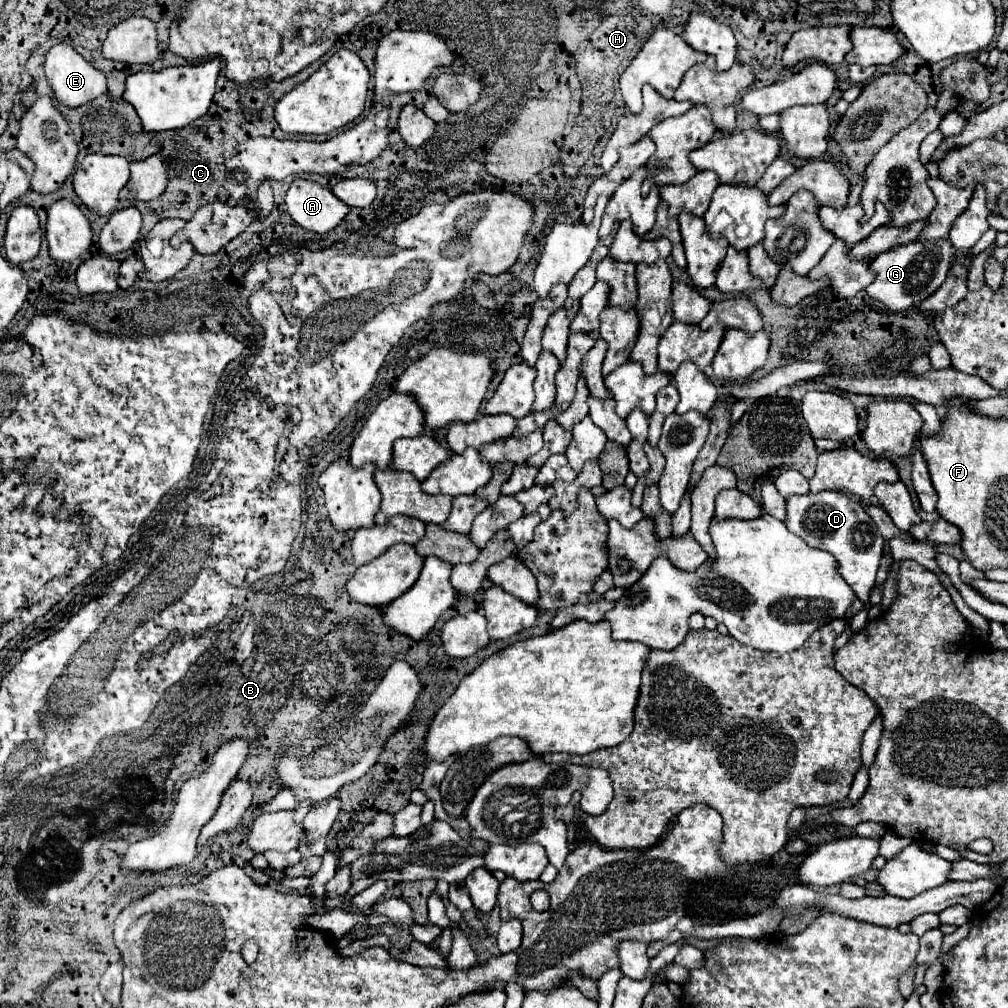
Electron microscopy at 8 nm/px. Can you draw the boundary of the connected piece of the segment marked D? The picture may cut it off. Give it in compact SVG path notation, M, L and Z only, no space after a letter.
M823 491L823 493L809 493L803 497L789 497L787 499L787 529L799 535L809 547L823 549L835 555L839 563L841 577L853 587L857 597L867 603L869 593L875 585L879 559L883 553L883 537L879 537L879 529L867 517L865 509L837 491Z

